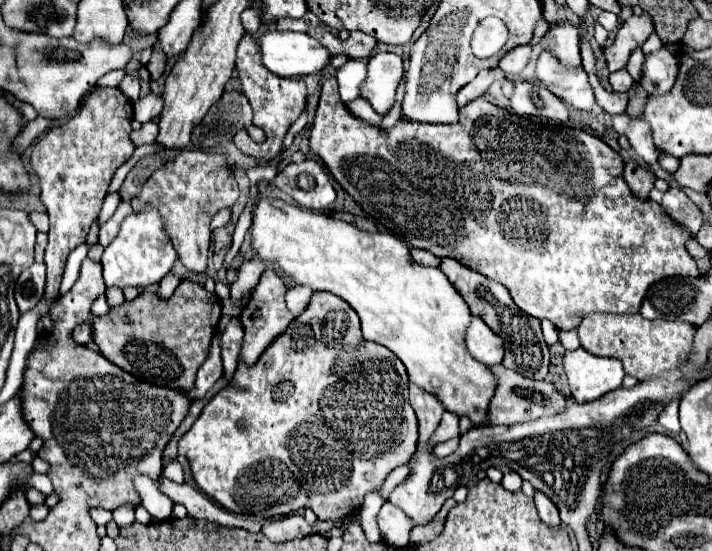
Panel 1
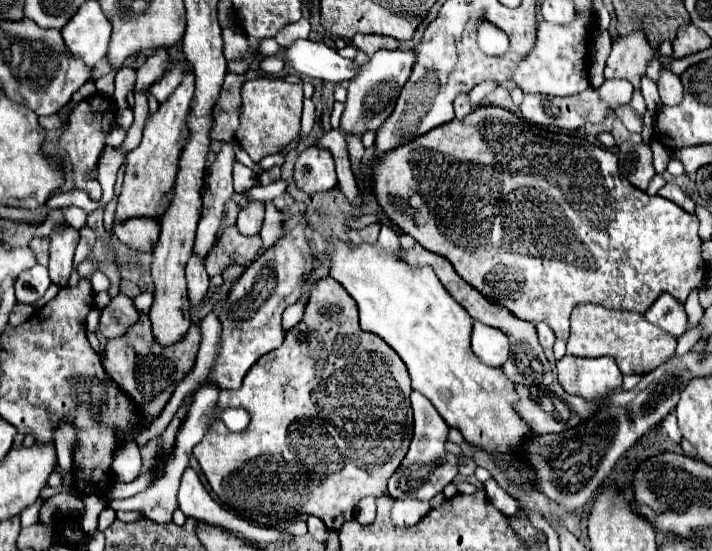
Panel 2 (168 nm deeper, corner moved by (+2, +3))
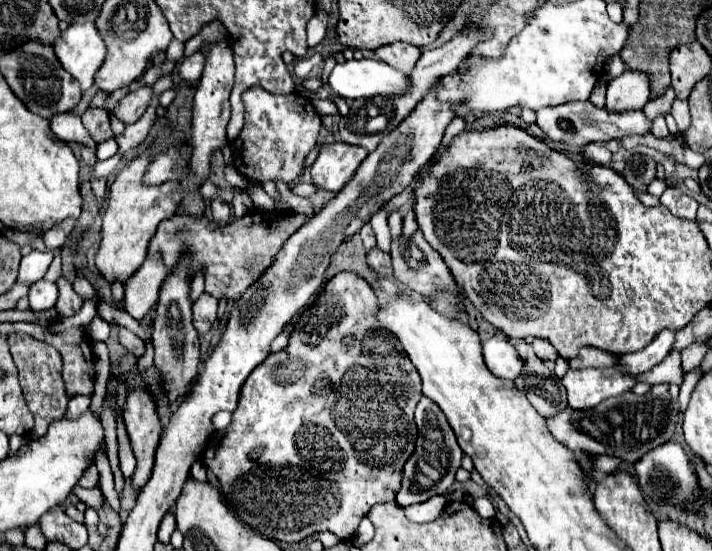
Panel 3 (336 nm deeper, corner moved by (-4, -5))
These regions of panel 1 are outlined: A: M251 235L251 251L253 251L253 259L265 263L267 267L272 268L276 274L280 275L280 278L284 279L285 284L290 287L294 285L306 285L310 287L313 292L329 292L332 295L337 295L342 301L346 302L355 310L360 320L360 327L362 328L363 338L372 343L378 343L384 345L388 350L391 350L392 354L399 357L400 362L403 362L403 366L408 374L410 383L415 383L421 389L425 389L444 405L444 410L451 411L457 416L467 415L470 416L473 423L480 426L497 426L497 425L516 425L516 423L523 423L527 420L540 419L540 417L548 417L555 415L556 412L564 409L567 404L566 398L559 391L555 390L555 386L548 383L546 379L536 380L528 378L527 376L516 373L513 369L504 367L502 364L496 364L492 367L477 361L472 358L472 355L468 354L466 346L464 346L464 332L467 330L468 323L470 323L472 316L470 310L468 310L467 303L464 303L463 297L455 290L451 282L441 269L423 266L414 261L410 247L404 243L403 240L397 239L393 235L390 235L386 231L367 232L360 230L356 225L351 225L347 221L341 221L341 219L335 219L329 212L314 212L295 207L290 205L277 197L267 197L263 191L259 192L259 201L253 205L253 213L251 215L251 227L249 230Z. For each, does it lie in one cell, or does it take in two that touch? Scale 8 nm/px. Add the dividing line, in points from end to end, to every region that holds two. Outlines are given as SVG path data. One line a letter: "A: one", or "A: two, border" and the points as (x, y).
A: two, border (490, 368), (494, 376), (495, 388), (487, 402), (484, 419), (478, 424)

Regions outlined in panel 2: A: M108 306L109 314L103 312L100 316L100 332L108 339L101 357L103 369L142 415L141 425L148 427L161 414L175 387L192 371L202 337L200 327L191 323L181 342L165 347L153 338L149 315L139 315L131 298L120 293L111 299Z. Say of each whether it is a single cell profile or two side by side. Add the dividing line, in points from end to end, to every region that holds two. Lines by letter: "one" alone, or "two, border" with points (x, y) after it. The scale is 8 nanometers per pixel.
A: two, border (140, 315), (123, 335), (108, 339)

